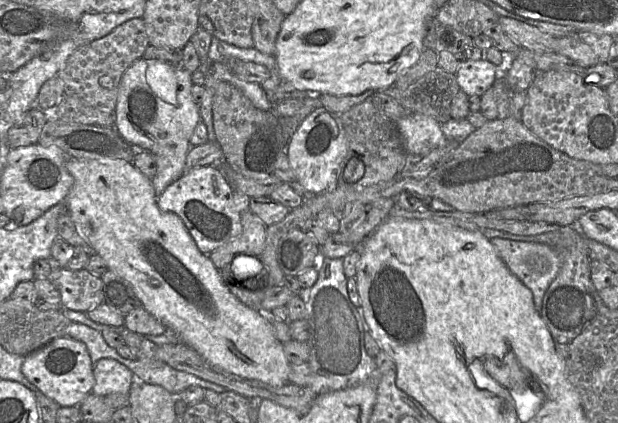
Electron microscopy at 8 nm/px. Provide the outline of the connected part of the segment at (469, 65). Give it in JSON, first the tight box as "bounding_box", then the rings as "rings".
{"bounding_box":[454,60,499,96],"rings":[[[467,60],[454,74],[460,90],[468,96],[482,96],[495,82],[499,68],[486,60]]]}

